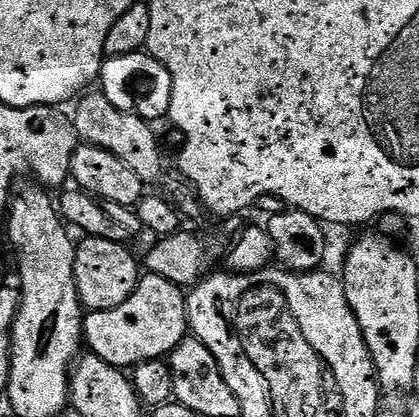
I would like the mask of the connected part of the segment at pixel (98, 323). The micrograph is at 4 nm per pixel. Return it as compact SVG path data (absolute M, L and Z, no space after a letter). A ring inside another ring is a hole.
M147 273L137 289L117 309L90 312L83 320L83 342L90 354L120 369L134 369L138 363L166 360L181 340L188 338L187 295L184 288L165 277Z

